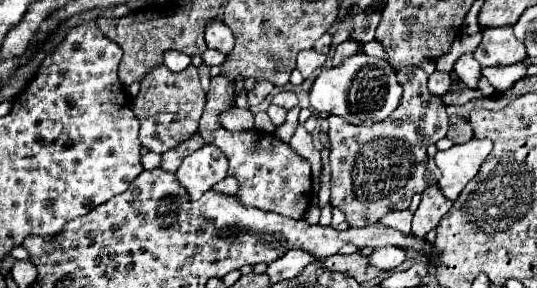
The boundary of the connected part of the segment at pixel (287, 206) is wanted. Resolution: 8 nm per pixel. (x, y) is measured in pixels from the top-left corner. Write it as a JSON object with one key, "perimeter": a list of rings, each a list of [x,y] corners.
{"perimeter":[[[216,76],[210,80],[210,90],[206,94],[206,108],[200,118],[198,134],[204,144],[218,146],[228,158],[228,176],[238,180],[238,192],[234,194],[242,206],[254,206],[268,212],[278,212],[294,220],[302,220],[308,204],[312,200],[312,174],[310,162],[300,158],[288,144],[270,134],[270,144],[262,144],[266,132],[262,130],[242,130],[230,132],[222,128],[220,114],[234,106],[234,84],[226,76]]]}

